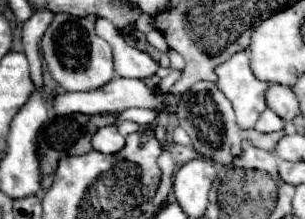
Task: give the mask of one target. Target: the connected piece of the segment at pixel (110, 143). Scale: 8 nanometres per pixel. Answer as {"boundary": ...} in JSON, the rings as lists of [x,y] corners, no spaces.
{"boundary":[[[103,126],[93,134],[93,150],[103,152],[103,154],[113,154],[119,152],[125,144],[125,138],[117,132],[117,126]]]}

